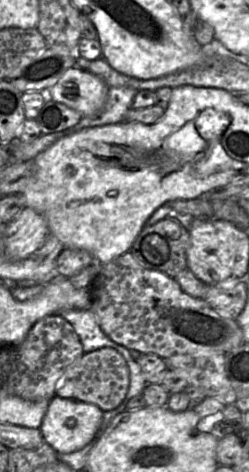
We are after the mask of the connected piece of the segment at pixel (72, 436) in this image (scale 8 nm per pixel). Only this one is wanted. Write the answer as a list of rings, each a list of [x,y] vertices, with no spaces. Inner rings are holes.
[[[54,396],[49,401],[39,429],[44,442],[49,444],[57,453],[71,453],[81,450],[97,438],[100,433],[102,418],[103,411],[95,404]]]

